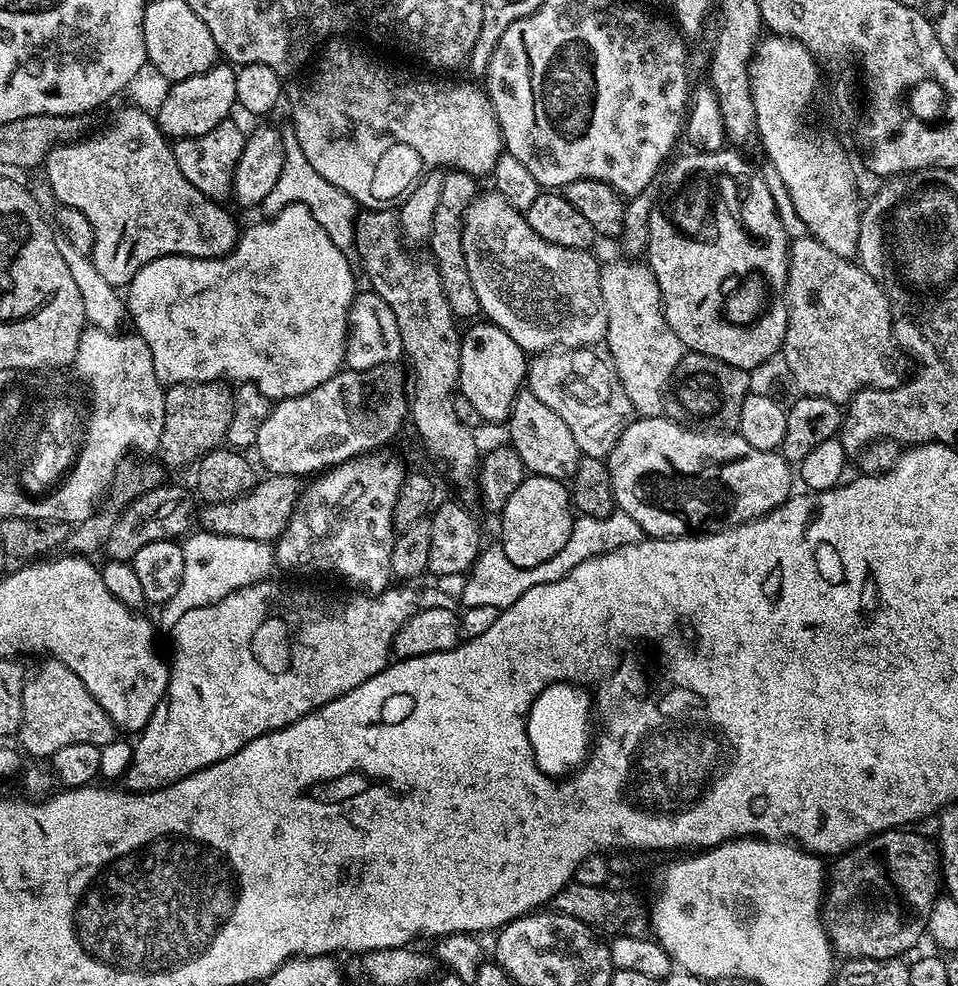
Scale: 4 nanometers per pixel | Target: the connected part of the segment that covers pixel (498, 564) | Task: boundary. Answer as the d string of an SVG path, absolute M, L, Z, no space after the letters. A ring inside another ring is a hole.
M619 510L611 512L606 518L580 516L572 521L572 533L570 538L566 538L566 546L562 546L562 550L558 550L554 558L529 568L514 566L514 562L506 558L499 543L492 542L489 548L487 545L481 551L480 557L474 561L463 577L464 589L460 592L461 605L464 608L474 606L494 606L501 610L509 608L511 604L518 602L518 598L522 598L522 594L526 594L526 590L539 584L554 582L570 574L574 566L586 562L591 556L600 556L604 552L620 548L623 544L636 544L639 540L645 539L645 536L646 533L642 530L642 526L638 526L638 522L630 518L630 514Z

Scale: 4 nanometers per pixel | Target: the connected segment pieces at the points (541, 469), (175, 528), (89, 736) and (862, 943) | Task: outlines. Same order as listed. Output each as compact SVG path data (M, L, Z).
M521 390L516 395L514 406L506 418L507 424L507 443L518 454L518 458L522 458L525 469L531 475L567 481L574 474L574 470L578 470L581 455L578 442L574 442L574 434L570 434L566 422L562 422L562 418L558 418L558 414L550 410L550 406L534 398L532 392Z
M155 486L141 493L129 504L123 505L114 522L114 530L110 530L110 538L103 546L103 551L108 552L107 559L112 562L130 562L134 554L138 554L142 546L150 546L150 542L183 537L189 531L187 528L191 526L192 520L194 524L192 500L194 501L193 493L188 493L184 488Z
M48 658L45 661L24 682L19 747L32 756L50 758L62 750L62 746L70 746L73 742L90 742L102 749L118 739L116 723L106 714L106 710L102 710L102 706L98 706L94 694L86 690L82 678L78 678L70 666L58 659Z
M893 830L881 832L879 836L873 836L871 840L835 857L830 875L826 880L826 895L822 901L822 919L824 927L828 930L828 940L832 944L832 951L837 957L853 960L854 958L890 958L891 956L903 957L920 940L920 935L925 935L928 927L928 916L931 914L938 893L942 888L942 859L937 845L932 844L924 836L912 832L916 830Z

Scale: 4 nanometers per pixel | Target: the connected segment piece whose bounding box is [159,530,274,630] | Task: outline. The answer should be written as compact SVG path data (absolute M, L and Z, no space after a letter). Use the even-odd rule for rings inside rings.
M200 530L197 536L191 536L189 535L182 544L184 549L182 586L178 586L174 598L170 598L159 609L160 624L164 630L172 629L178 618L182 618L182 614L195 608L210 606L239 588L267 581L271 577L268 575L274 572L273 549L263 540L213 536L204 530Z

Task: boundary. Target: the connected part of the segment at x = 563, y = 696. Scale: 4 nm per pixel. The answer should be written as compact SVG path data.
M564 681L547 687L536 696L527 718L527 737L530 738L532 768L552 779L559 779L575 771L587 760L594 728L594 700L583 685Z

